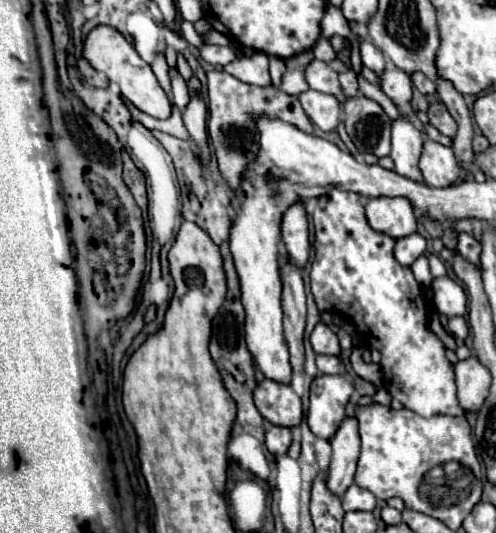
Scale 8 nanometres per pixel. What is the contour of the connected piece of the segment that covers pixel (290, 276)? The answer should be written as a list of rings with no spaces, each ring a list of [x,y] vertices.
[[[290,263],[282,265],[282,309],[284,337],[290,347],[290,363],[294,373],[304,373],[304,327],[306,327],[306,291],[302,275]]]

